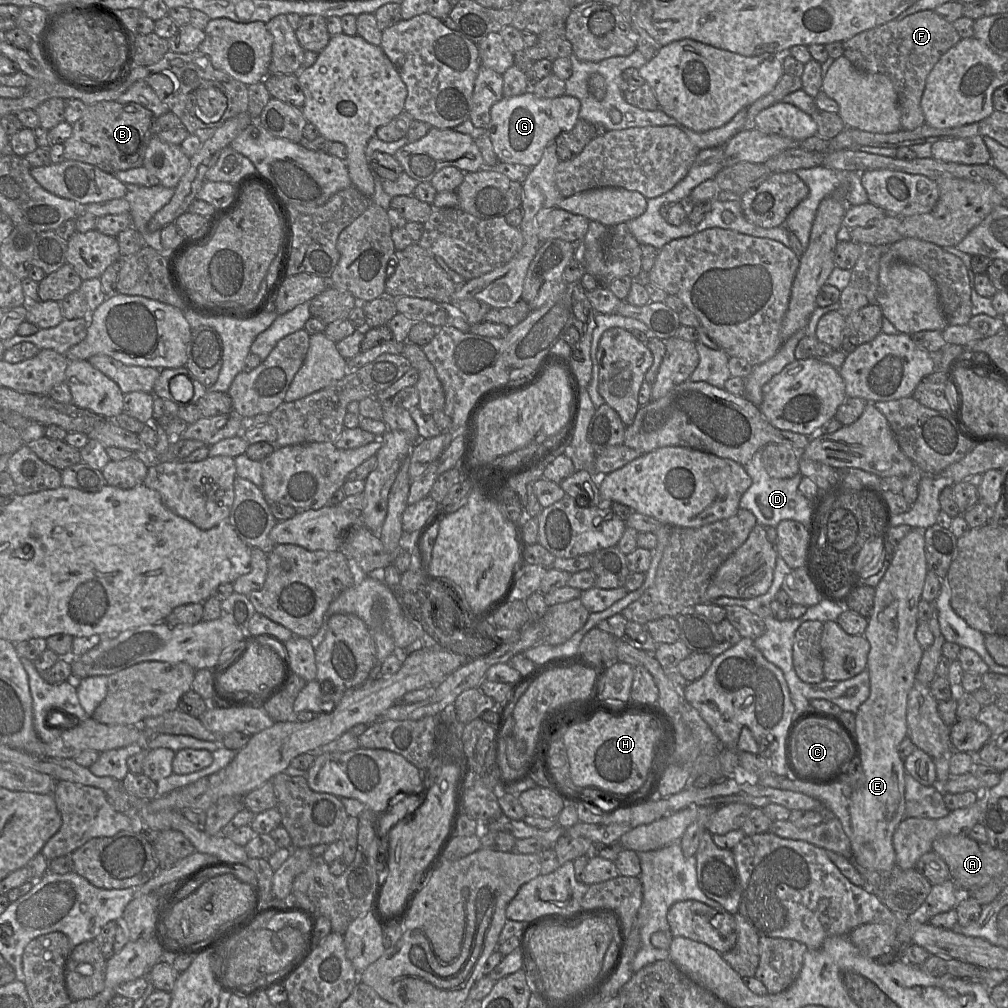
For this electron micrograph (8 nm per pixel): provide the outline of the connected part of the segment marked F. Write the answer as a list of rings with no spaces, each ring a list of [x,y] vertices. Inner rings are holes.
[[[922,10],[865,30],[842,42],[844,56],[858,69],[887,75],[893,82],[901,108],[902,129],[914,130],[926,124],[921,98],[926,79],[940,57],[961,37],[953,24],[935,10]]]

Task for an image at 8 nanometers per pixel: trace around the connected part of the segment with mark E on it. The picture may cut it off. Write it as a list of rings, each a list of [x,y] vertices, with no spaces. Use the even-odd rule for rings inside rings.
[[[915,528],[902,538],[896,547],[890,564],[882,579],[875,587],[875,597],[872,612],[868,619],[867,628],[863,636],[870,643],[870,651],[867,659],[867,670],[870,677],[869,697],[859,706],[855,712],[855,737],[860,747],[860,763],[855,772],[850,776],[856,779],[854,785],[837,782],[832,785],[822,786],[804,783],[789,776],[769,775],[760,777],[757,783],[799,792],[819,800],[835,816],[849,838],[853,858],[851,861],[869,870],[878,872],[892,871],[896,866],[896,855],[893,847],[893,834],[899,823],[905,816],[905,768],[899,754],[899,746],[907,737],[907,700],[908,694],[916,681],[916,673],[921,661],[924,649],[916,639],[916,630],[919,624],[918,603],[922,599],[922,591],[928,566],[925,555],[925,542],[923,530]]]

